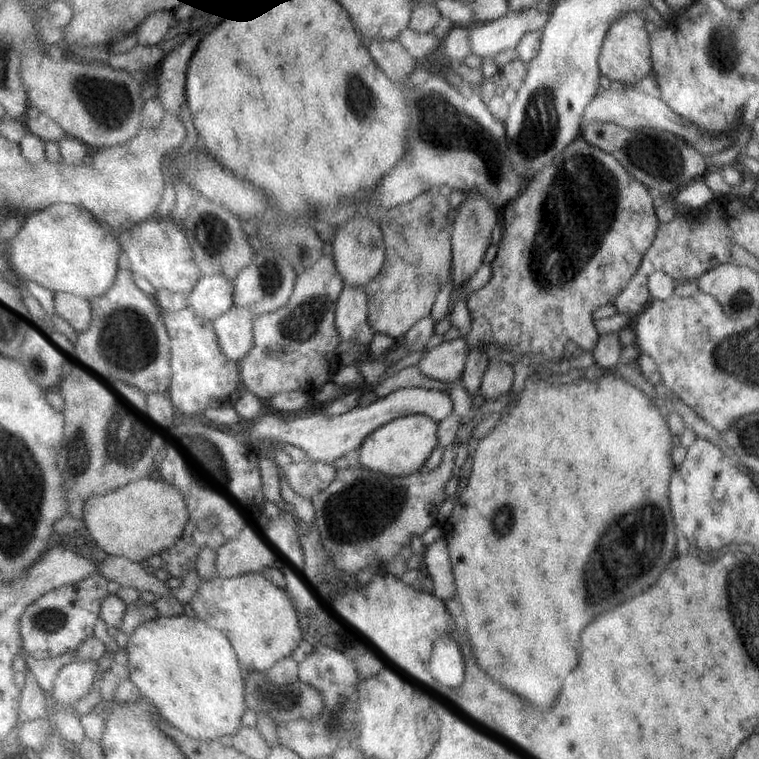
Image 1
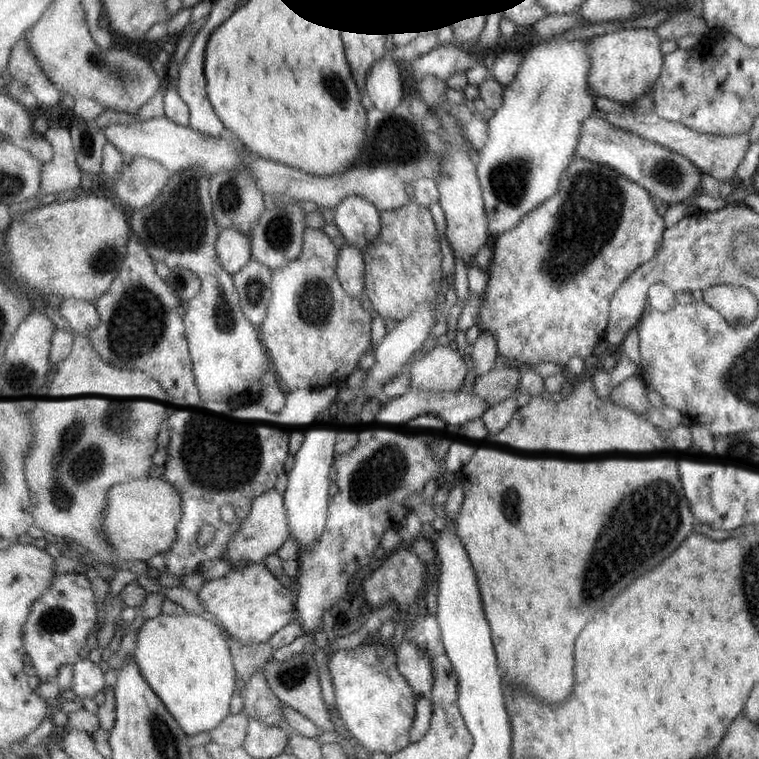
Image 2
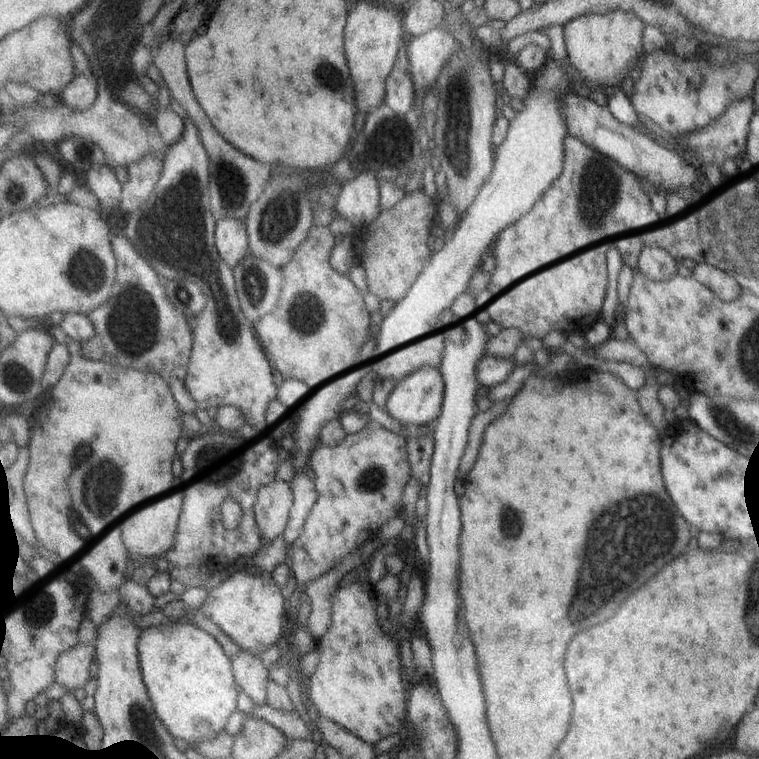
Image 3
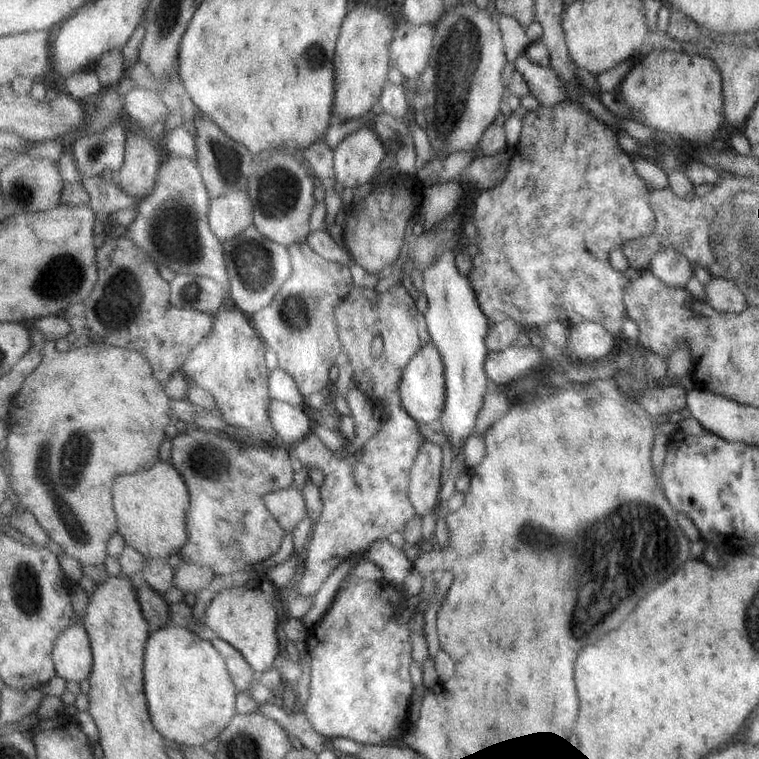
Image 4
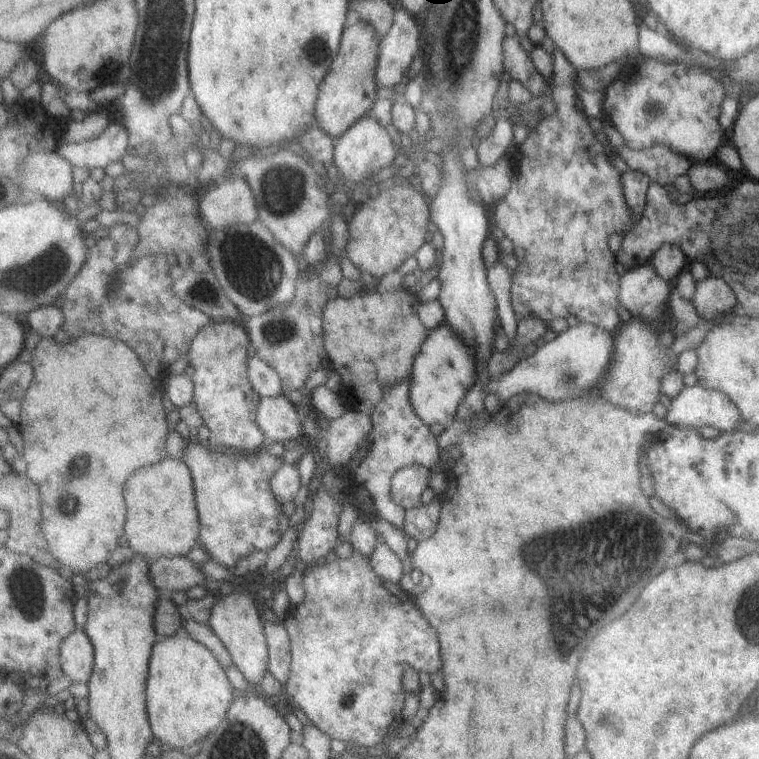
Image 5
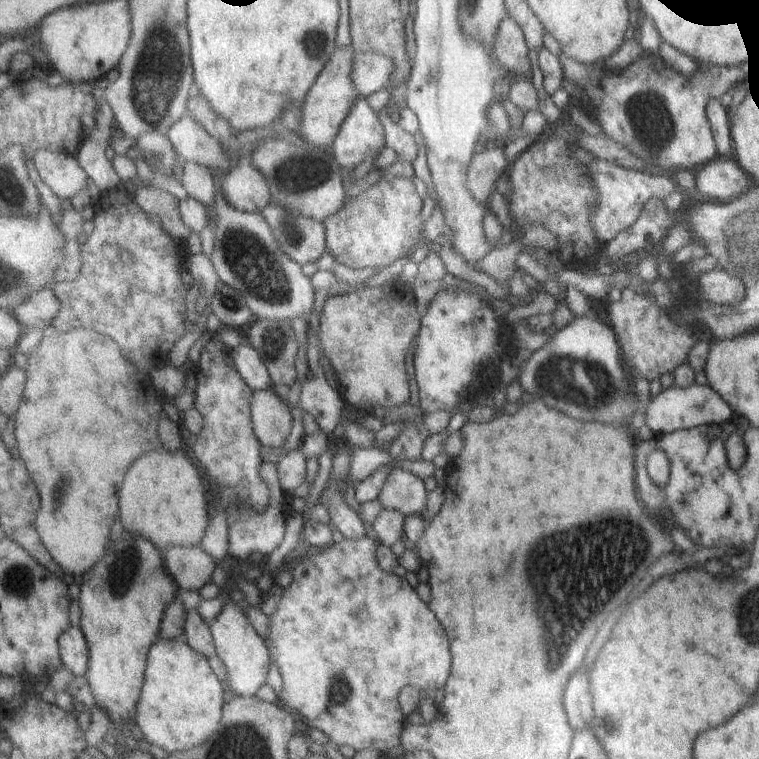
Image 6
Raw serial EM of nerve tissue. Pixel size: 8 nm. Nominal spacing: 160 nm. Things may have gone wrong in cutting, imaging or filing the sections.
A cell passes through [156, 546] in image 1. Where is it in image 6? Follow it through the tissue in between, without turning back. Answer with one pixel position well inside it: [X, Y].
[164, 499]

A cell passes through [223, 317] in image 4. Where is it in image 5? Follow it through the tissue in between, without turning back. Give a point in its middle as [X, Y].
[224, 396]

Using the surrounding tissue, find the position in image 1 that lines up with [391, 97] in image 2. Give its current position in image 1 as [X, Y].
[406, 80]

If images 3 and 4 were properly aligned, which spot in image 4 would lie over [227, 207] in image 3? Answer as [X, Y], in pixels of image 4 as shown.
[226, 198]

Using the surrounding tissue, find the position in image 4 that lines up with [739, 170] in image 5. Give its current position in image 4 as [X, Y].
[748, 167]

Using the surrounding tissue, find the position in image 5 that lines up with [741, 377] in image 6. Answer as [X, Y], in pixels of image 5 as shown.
[741, 377]

